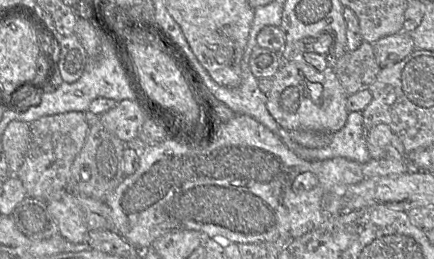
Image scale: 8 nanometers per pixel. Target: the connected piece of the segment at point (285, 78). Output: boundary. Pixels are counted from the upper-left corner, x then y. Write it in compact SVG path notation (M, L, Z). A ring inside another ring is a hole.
M322 50L311 57L306 56L305 60L284 62L275 74L273 86L267 94L267 109L276 122L287 131L312 130L319 132L335 133L342 129L348 118L346 101L348 94L341 85L333 69L319 71L310 63L307 58L315 58ZM313 83L322 85L322 95L319 103L315 104L311 99L310 85Z

